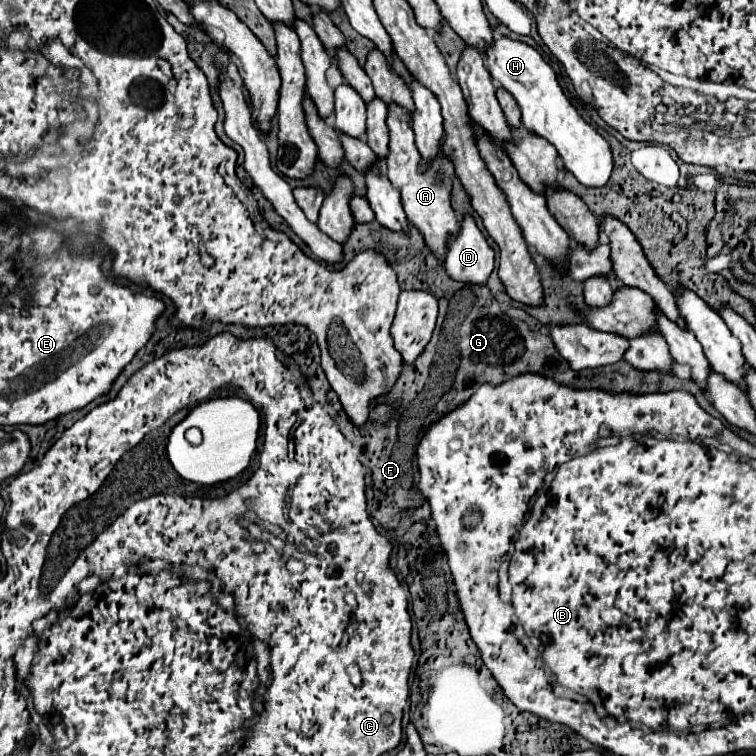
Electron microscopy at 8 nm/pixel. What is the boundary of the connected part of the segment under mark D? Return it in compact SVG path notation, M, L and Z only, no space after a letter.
M464 216L458 236L450 236L444 268L450 278L462 284L484 286L488 282L494 270L494 250L472 216Z

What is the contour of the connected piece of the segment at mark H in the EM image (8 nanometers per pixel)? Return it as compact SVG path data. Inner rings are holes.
M510 38L494 40L492 46L484 52L484 58L492 78L496 78L518 102L524 128L548 140L558 150L564 168L572 172L582 186L590 188L606 186L614 170L610 144L594 130L594 126L590 126L578 114L578 110L566 98L566 94L558 84L554 68L534 48Z

